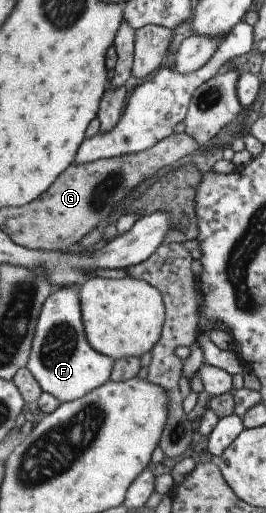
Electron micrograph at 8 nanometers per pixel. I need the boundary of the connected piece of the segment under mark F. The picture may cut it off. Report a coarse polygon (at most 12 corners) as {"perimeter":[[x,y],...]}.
{"perimeter":[[77,287],[41,304],[26,368],[60,402],[110,379]]}

